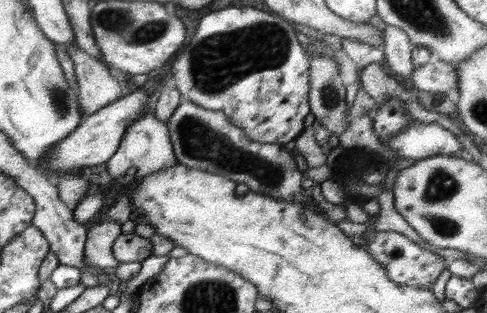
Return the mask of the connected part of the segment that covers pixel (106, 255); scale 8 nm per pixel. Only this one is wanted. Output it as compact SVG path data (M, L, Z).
M101 219L96 225L87 230L84 261L90 268L116 267L120 261L112 255L114 240L122 234L121 225L116 220Z

